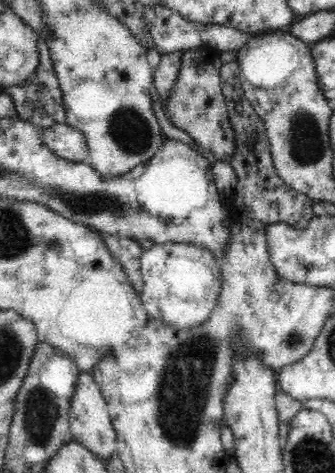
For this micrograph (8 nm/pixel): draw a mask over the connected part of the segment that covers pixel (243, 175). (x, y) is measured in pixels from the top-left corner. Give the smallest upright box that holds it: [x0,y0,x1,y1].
[221,61,316,229]

